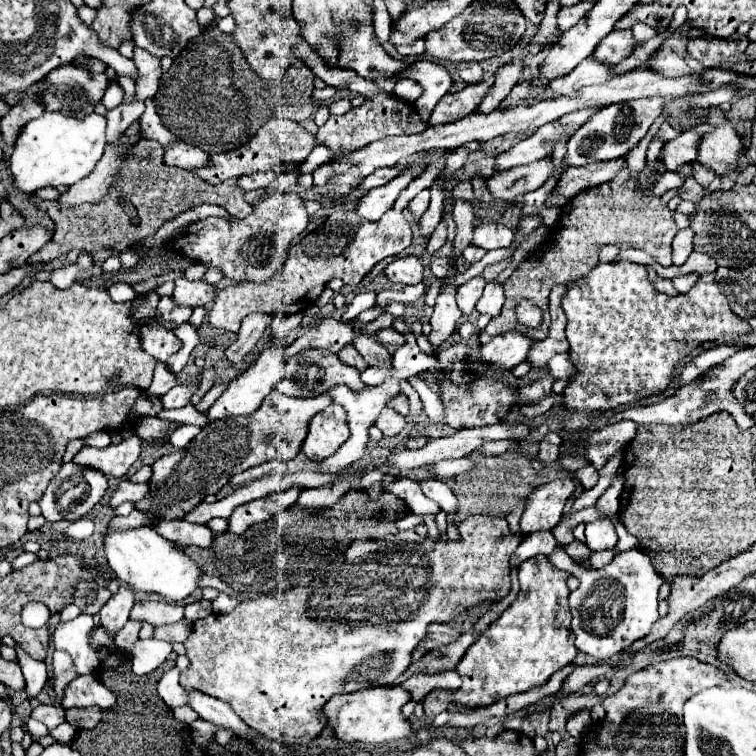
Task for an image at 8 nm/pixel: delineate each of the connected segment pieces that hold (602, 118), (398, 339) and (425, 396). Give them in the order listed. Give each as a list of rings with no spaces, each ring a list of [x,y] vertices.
[[[648,97],[600,109],[570,137],[564,161],[568,161],[568,167],[582,167],[596,161],[612,161],[626,157],[640,143],[640,139],[644,139],[656,117],[662,113],[662,107],[664,107],[662,97]]]
[[[386,328],[376,333],[377,339],[380,343],[386,345],[391,344],[396,347],[405,344],[405,339],[402,335],[396,332],[393,328]]]
[[[410,377],[408,383],[412,383],[412,387],[418,391],[428,419],[438,427],[444,427],[446,423],[444,423],[444,409],[442,409],[444,405],[440,399],[440,387],[438,385],[432,387],[432,385],[426,385],[424,381],[416,381],[416,377]]]

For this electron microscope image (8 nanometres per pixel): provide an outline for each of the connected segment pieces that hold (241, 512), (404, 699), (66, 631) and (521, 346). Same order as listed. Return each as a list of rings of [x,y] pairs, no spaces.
[[[288,489],[284,493],[272,493],[268,497],[262,497],[262,499],[256,499],[256,501],[236,507],[234,513],[230,515],[228,531],[240,535],[254,523],[270,521],[274,515],[292,507],[296,503],[298,493],[300,493],[300,489]]]
[[[370,687],[348,695],[336,695],[324,705],[326,725],[334,731],[334,737],[342,743],[386,743],[410,735],[410,723],[402,717],[402,707],[410,701],[410,693],[404,687]]]
[[[84,613],[80,617],[76,617],[74,621],[58,623],[56,631],[52,635],[54,647],[70,653],[74,671],[78,677],[88,675],[94,669],[98,669],[98,665],[96,665],[98,653],[94,649],[90,649],[90,645],[88,645],[88,635],[92,633],[92,625],[94,625],[92,615]]]
[[[504,333],[494,337],[490,343],[482,345],[476,359],[496,369],[512,369],[526,359],[528,349],[532,345],[534,341],[520,333]]]

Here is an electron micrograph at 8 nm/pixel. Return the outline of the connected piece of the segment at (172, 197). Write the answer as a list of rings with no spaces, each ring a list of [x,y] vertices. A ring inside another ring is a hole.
[[[140,139],[132,147],[132,157],[128,157],[128,161],[120,165],[120,177],[116,177],[116,185],[108,189],[108,197],[104,197],[104,201],[100,203],[60,209],[58,201],[42,201],[36,195],[30,195],[28,199],[38,209],[44,209],[44,213],[48,213],[48,217],[54,221],[56,233],[50,243],[46,243],[40,251],[28,258],[28,262],[52,261],[72,249],[86,249],[88,253],[102,249],[112,249],[118,253],[128,251],[140,245],[144,239],[150,239],[166,221],[172,221],[178,213],[204,203],[220,205],[238,219],[244,219],[252,211],[250,203],[244,201],[244,193],[236,187],[236,179],[224,181],[220,185],[210,185],[198,179],[192,171],[168,167],[164,165],[164,149],[160,145],[154,147],[154,143],[156,141],[152,139]]]

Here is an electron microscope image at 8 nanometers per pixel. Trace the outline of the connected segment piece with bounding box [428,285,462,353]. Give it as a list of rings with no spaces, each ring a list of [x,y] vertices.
[[[446,285],[440,289],[440,295],[436,299],[434,313],[430,317],[432,331],[428,335],[432,353],[436,353],[438,349],[442,349],[446,345],[450,335],[456,331],[456,321],[460,321],[460,317],[462,317],[460,309],[456,305],[456,299],[454,299],[456,289],[458,287],[454,287],[454,285]]]

